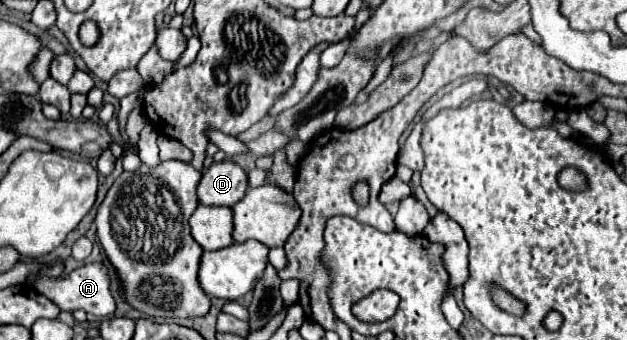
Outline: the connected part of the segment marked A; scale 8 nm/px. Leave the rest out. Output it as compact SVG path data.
M86 263L60 279L42 277L36 283L36 291L46 295L50 301L54 301L62 311L84 309L86 313L94 313L94 315L112 315L116 311L114 295L110 291L110 277L104 263Z

